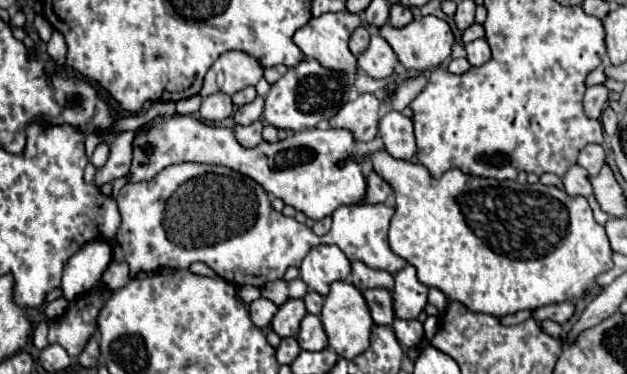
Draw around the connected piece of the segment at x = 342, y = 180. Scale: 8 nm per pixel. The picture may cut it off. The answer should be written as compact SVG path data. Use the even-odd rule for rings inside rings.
M174 115L148 125L148 131L144 133L136 133L130 175L120 179L126 183L150 181L162 169L176 163L224 165L254 179L266 193L282 199L286 205L292 205L306 217L320 219L332 215L340 205L358 203L366 193L360 161L352 159L354 143L356 141L348 129L304 129L288 135L284 141L262 141L260 145L246 149L236 141L234 131L228 127L202 123L194 115ZM340 161L344 161L344 167L338 167Z

